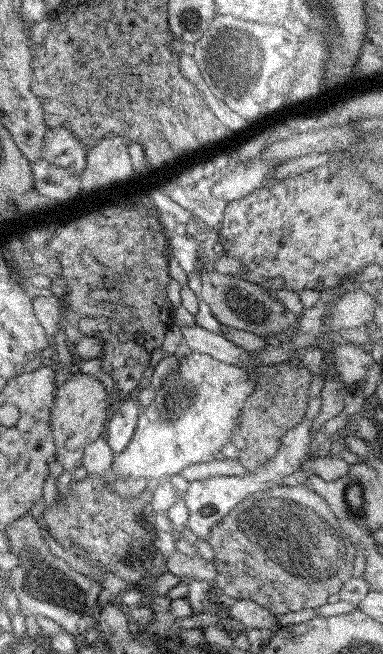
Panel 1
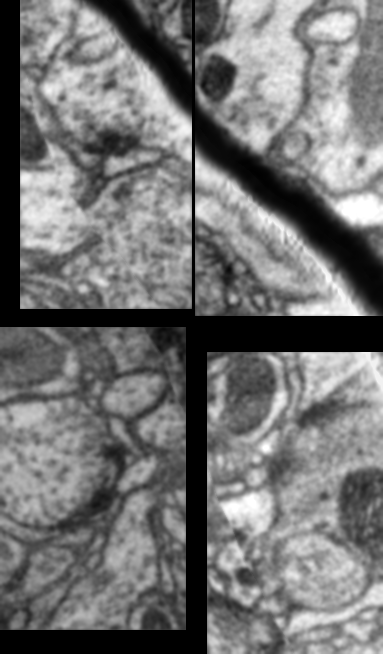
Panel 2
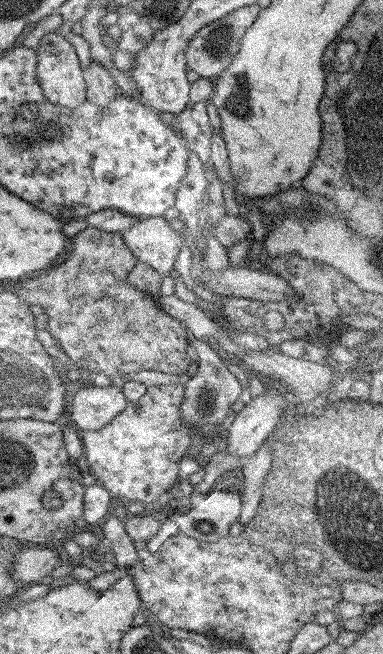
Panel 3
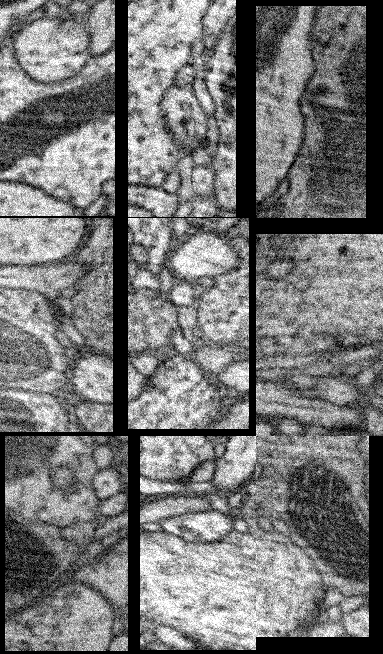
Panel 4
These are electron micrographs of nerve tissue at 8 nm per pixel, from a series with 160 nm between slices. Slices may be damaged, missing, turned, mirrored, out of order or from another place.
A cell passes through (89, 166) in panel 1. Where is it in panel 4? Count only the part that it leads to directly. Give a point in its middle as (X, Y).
(51, 51)

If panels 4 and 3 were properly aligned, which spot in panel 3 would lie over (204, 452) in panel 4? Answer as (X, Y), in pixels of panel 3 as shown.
(180, 468)

